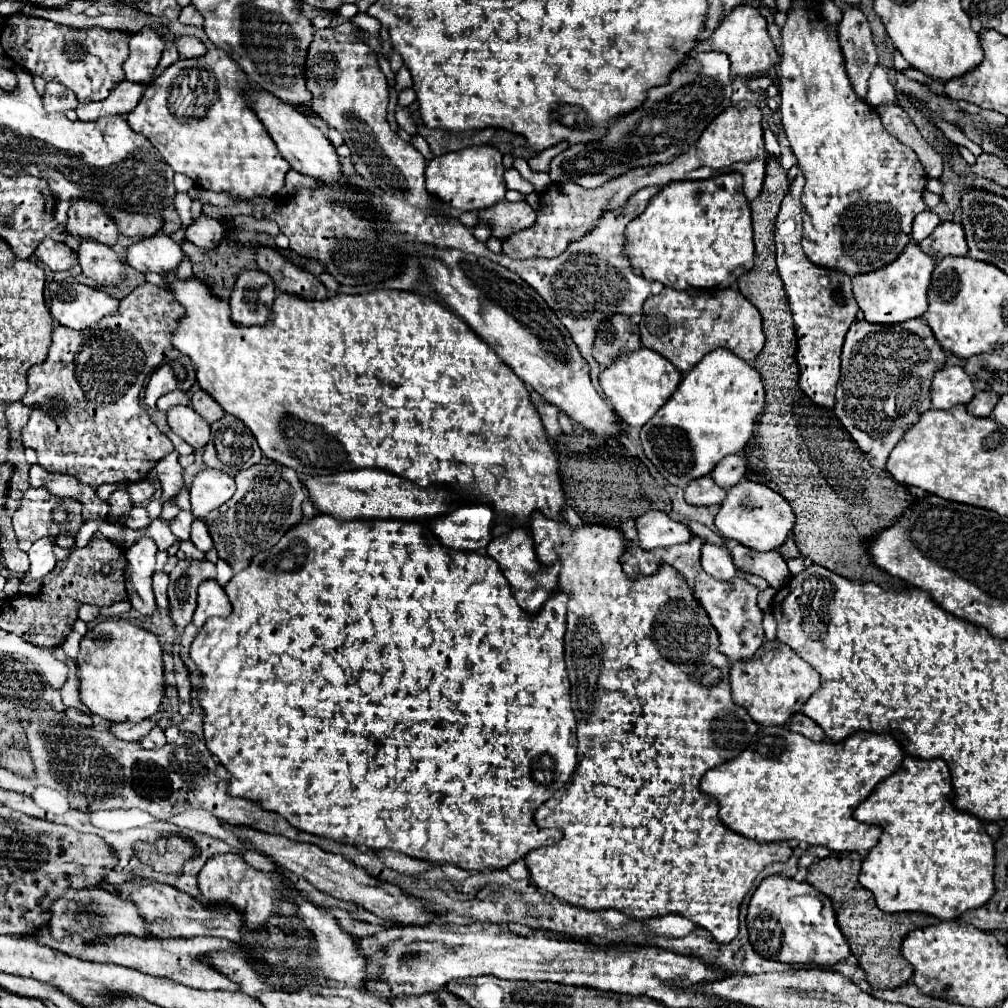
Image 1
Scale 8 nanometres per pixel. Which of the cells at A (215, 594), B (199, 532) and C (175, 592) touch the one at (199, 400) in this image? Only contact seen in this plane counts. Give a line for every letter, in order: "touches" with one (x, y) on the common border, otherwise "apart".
A: apart
B: apart
C: apart

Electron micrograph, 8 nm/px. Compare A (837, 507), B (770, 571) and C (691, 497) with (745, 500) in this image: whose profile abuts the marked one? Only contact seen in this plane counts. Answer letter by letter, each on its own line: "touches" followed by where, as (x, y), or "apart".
A: touches (780, 495)
B: touches (756, 550)
C: touches (722, 500)

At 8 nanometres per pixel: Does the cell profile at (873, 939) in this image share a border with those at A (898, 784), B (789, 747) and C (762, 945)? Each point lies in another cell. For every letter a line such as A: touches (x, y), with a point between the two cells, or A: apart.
A: touches (885, 911)
B: touches (845, 851)
C: touches (834, 911)

